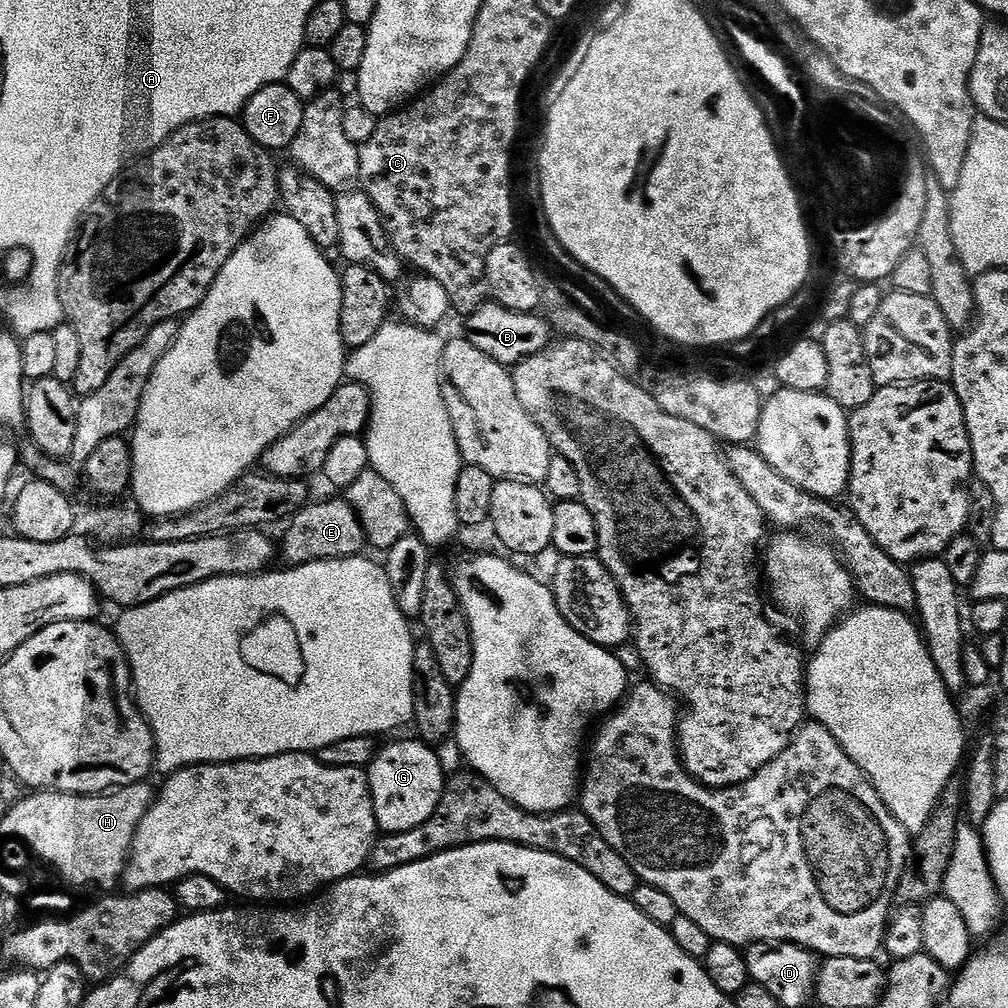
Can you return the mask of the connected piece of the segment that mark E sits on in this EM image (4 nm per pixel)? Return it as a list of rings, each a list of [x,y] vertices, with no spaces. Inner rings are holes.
[[[344,498],[324,500],[321,504],[309,502],[291,517],[288,525],[284,541],[279,541],[278,544],[279,555],[284,555],[283,563],[288,566],[313,564],[323,560],[345,560],[351,556],[360,556],[363,548],[366,548],[365,532],[359,514]]]

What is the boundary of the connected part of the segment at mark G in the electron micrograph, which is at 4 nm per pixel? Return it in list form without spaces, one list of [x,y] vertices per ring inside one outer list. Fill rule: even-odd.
[[[419,738],[396,740],[379,749],[368,765],[368,785],[374,802],[376,827],[381,833],[405,832],[422,826],[438,810],[446,787],[439,751]]]

